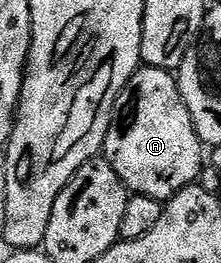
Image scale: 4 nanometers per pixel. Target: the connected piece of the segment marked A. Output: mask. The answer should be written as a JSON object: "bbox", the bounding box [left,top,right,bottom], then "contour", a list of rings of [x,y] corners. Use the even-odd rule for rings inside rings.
{"bbox":[104,65,204,200],"contour":[[[143,65],[130,77],[130,82],[120,92],[114,105],[104,157],[112,164],[127,191],[134,194],[169,200],[173,194],[179,194],[186,186],[193,186],[199,181],[204,169],[204,143],[192,124],[192,116],[178,91],[177,77],[171,71]]]}

